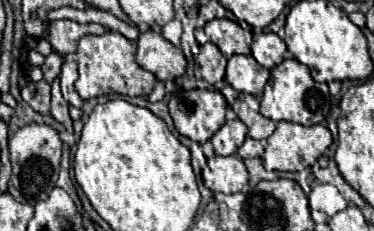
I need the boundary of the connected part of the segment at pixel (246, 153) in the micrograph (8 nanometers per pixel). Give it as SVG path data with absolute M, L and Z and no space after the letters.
M246 138L244 144L238 148L238 156L242 160L248 160L248 158L260 158L264 154L264 144L260 140L254 140L254 138Z

